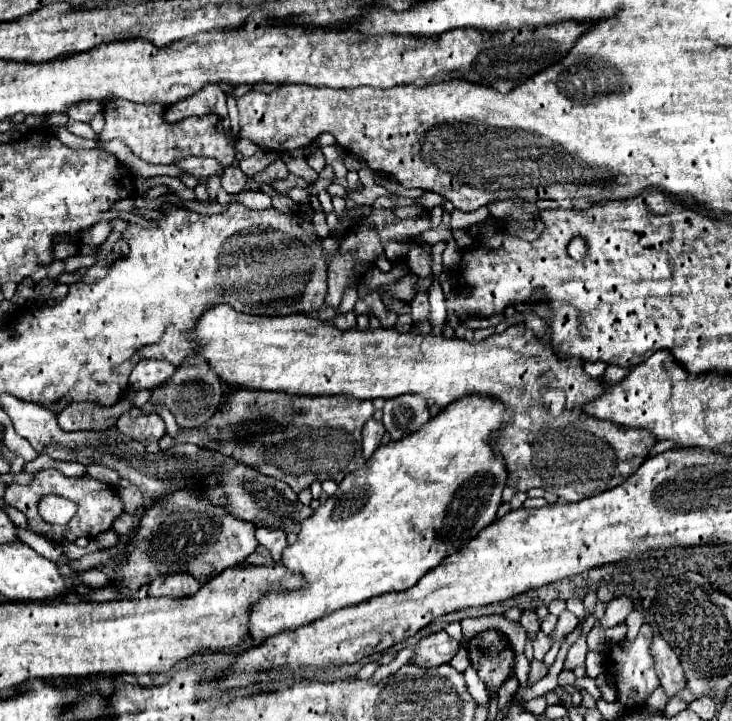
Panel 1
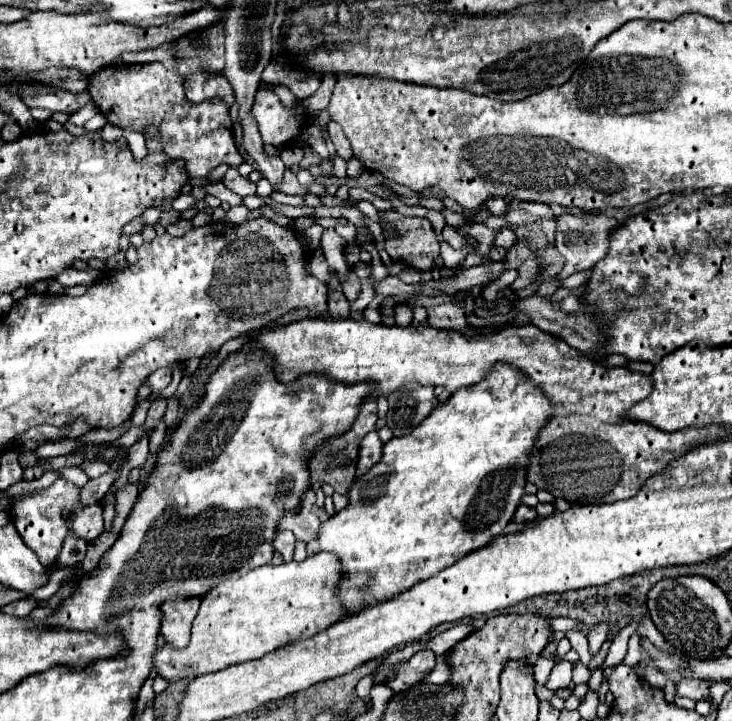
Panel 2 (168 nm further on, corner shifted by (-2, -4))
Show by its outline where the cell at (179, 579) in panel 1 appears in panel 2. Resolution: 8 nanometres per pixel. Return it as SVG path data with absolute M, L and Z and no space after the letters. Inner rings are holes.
M186 597L186 599L172 599L164 601L160 611L162 611L162 625L160 633L168 643L176 647L186 647L188 645L188 635L190 635L190 625L198 613L200 599L198 597Z

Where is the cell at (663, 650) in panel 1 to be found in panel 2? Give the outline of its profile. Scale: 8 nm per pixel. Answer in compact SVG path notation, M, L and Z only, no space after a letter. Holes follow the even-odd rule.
M680 679L676 683L676 695L700 701L700 699L708 697L708 685L700 683L700 681L692 681L692 679Z

